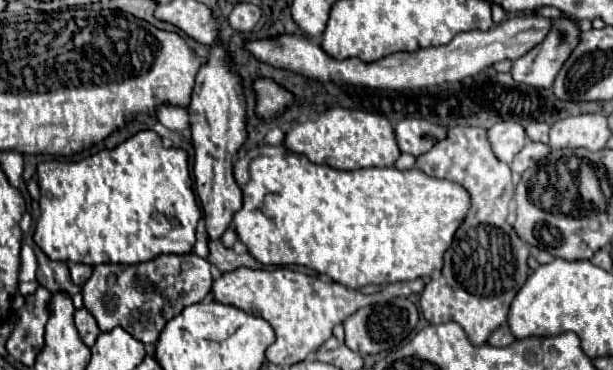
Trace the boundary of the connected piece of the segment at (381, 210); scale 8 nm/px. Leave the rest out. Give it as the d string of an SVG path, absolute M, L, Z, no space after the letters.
M255 146L247 150L243 158L237 160L233 168L235 180L243 192L243 208L233 216L233 226L239 236L239 240L247 246L247 252L257 258L257 262L265 266L307 266L311 270L317 270L319 274L327 274L339 284L345 284L347 288L363 288L367 284L391 284L391 282L403 282L403 280L417 280L431 276L433 272L441 270L443 266L443 254L449 248L453 234L461 226L469 206L471 198L467 190L455 182L431 178L425 172L413 168L413 170L397 170L397 168L359 168L359 170L337 170L331 166L321 166L309 162L303 154L291 152L285 146Z

